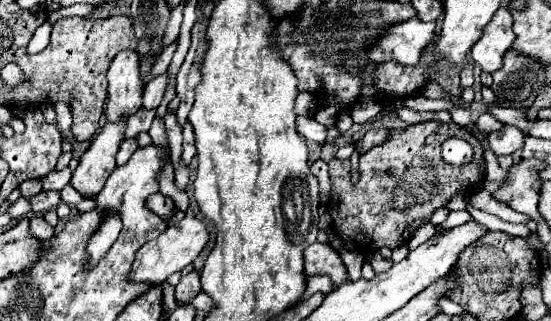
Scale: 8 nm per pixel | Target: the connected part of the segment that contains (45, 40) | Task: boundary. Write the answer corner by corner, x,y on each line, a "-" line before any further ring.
46,21
46,23
42,23
38,29
36,29
36,33
34,33
34,37
30,39
30,45
28,45
28,53
32,55
32,53
40,53
48,43
50,43
50,31
52,31
52,25

